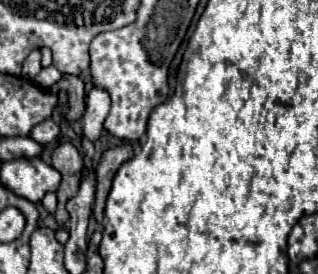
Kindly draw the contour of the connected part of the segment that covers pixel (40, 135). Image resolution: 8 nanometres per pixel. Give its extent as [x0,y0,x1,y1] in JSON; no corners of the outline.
[30,119,60,145]

